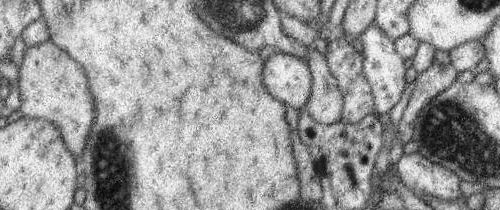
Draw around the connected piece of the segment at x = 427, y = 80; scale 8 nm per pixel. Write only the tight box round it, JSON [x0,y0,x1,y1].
[397,51,458,145]

